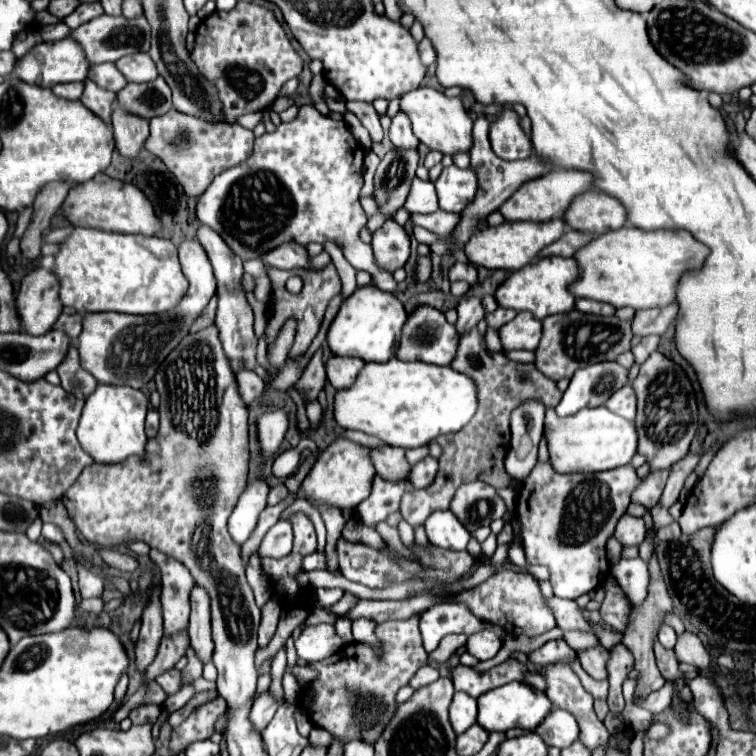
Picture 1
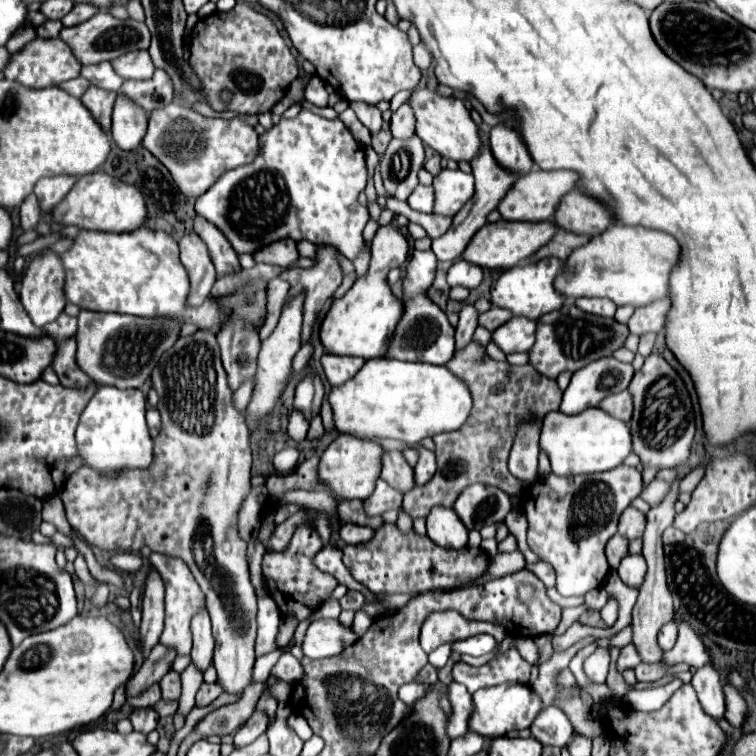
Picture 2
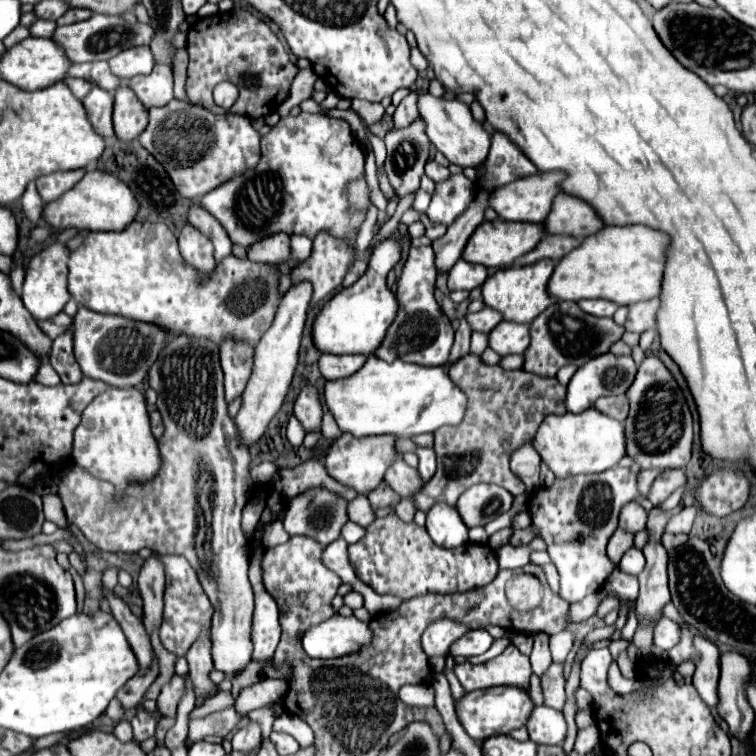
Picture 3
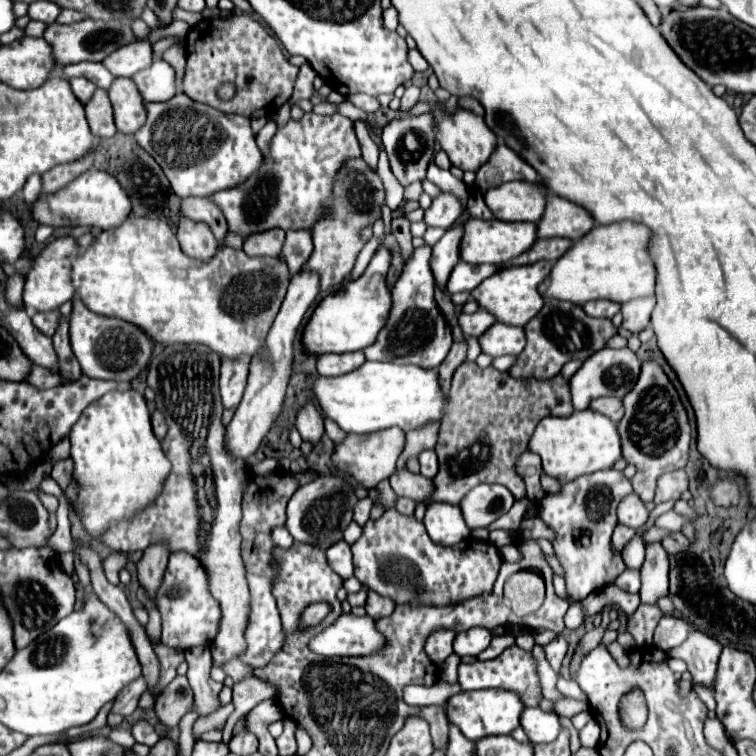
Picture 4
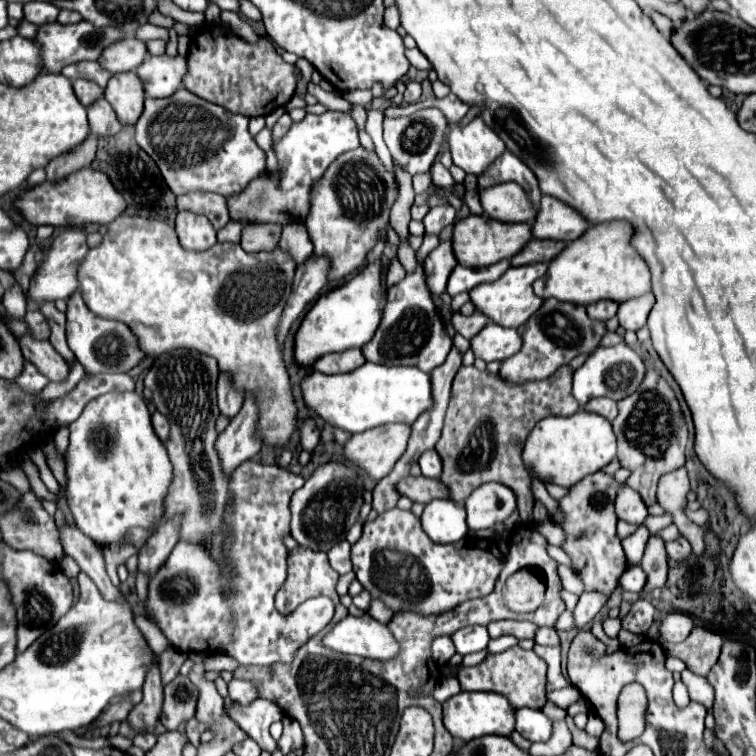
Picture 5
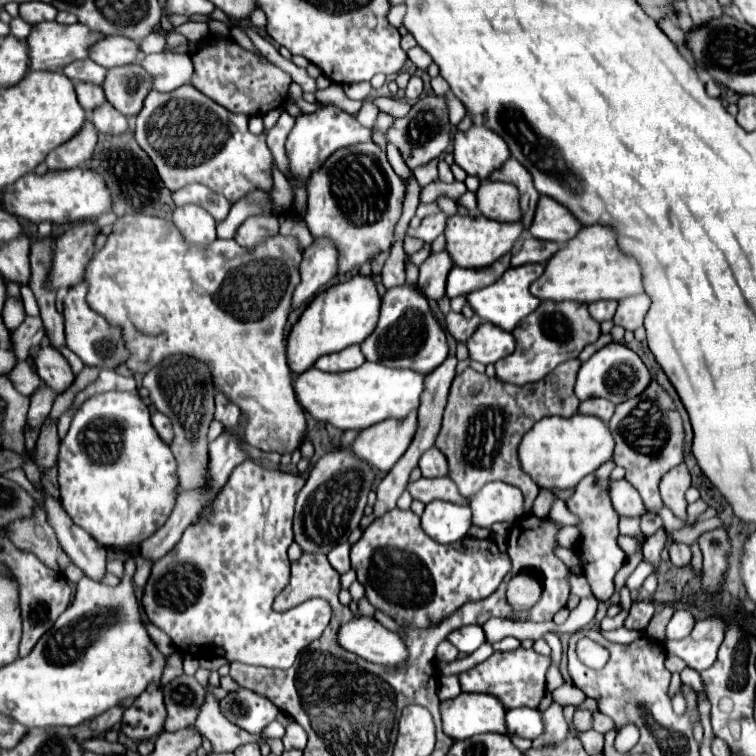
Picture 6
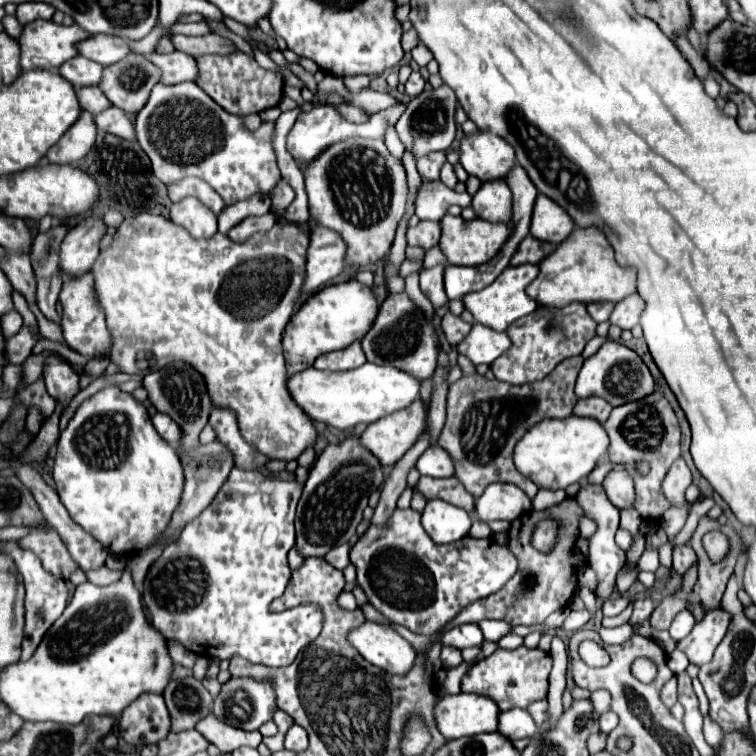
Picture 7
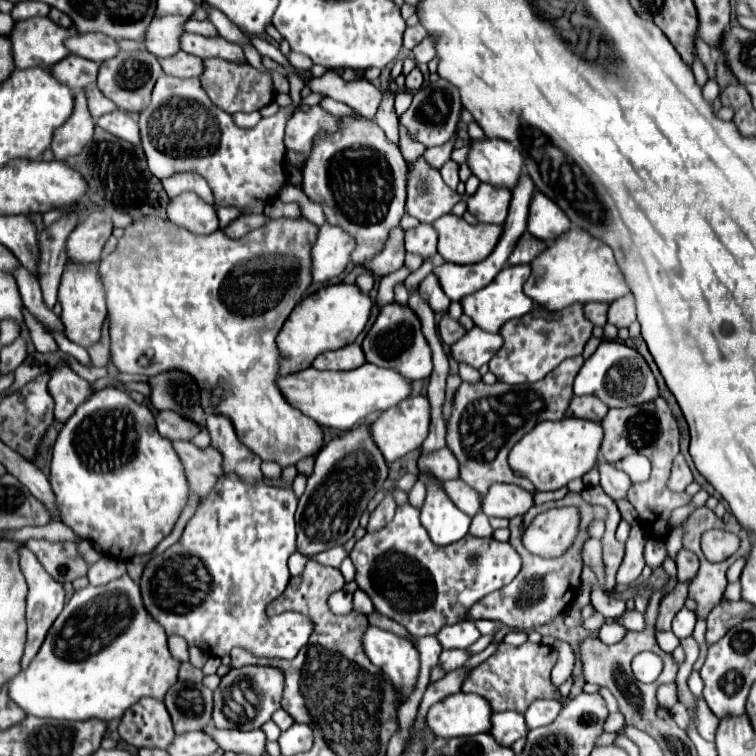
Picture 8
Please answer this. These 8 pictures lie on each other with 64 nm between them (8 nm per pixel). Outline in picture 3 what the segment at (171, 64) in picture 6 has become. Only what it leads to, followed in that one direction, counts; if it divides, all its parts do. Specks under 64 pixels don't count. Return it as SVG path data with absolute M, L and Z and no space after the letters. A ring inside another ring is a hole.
M156 64L152 74L134 76L126 84L140 98L140 102L144 104L146 110L152 106L164 106L174 98L174 94L172 94L172 70L164 64Z

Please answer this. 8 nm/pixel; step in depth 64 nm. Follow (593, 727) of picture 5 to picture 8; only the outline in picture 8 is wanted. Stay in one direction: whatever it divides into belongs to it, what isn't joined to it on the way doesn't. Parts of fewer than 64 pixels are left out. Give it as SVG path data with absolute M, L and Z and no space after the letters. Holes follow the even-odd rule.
M614 712L604 722L604 732L618 732L624 726L624 716L620 712Z

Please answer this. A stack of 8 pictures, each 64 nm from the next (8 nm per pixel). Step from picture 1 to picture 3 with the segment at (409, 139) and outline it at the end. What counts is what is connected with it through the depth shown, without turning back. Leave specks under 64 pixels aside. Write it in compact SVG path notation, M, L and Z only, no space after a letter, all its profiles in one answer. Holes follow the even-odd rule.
M410 92L402 102L400 106L396 108L394 112L394 128L408 128L410 122L418 120L418 110L416 110L416 92Z

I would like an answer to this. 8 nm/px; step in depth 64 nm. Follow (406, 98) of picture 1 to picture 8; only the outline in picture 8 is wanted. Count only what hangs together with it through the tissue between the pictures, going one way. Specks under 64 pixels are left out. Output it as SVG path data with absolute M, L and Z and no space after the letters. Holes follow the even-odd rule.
M484 138L470 140L468 146L468 166L480 182L514 188L522 174L524 158L512 144L498 138Z

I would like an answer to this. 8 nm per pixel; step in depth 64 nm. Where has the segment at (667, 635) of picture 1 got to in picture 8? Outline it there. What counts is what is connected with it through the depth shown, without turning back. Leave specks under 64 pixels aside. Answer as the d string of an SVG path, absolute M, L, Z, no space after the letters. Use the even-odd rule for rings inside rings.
M682 608L672 622L672 632L676 634L676 638L688 638L688 636L692 636L694 624L696 624L694 612L690 612L688 608Z

